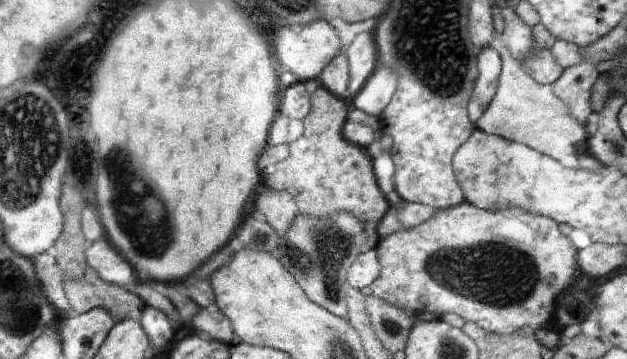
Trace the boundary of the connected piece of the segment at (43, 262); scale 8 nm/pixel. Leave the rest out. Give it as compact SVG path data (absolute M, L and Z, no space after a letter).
M48 252L35 257L34 268L36 268L36 276L42 282L42 288L46 292L46 298L53 302L53 306L57 307L58 312L64 316L75 314L70 306L63 285L63 271L57 265L54 253Z

